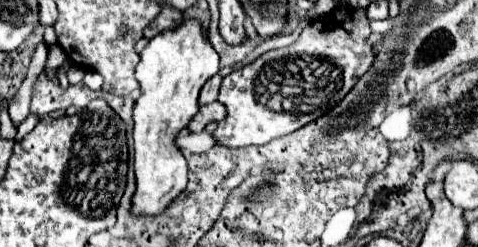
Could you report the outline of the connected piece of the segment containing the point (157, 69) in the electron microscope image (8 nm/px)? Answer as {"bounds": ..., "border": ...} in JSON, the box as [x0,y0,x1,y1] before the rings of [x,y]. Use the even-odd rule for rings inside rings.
{"bounds":[130,19,220,217],"border":[[[194,19],[156,35],[140,53],[136,79],[142,91],[134,103],[136,191],[130,205],[134,217],[160,215],[182,191],[186,191],[188,165],[176,145],[176,135],[188,127],[190,119],[198,113],[198,93],[208,77],[220,71],[218,61],[218,53],[202,35],[202,27]]]}

